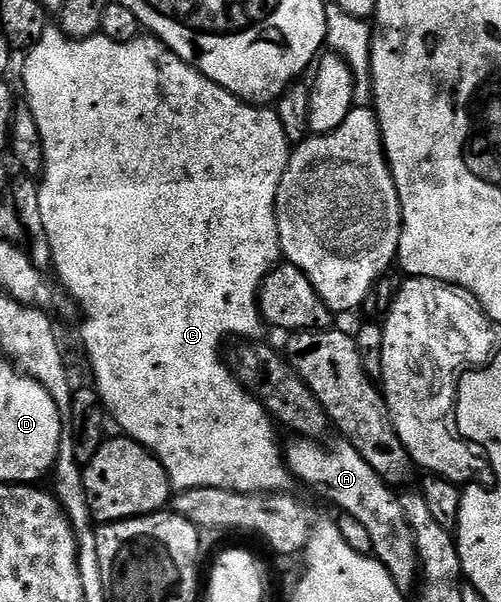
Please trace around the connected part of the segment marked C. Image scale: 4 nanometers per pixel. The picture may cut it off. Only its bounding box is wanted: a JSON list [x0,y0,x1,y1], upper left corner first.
[24,26,290,494]

